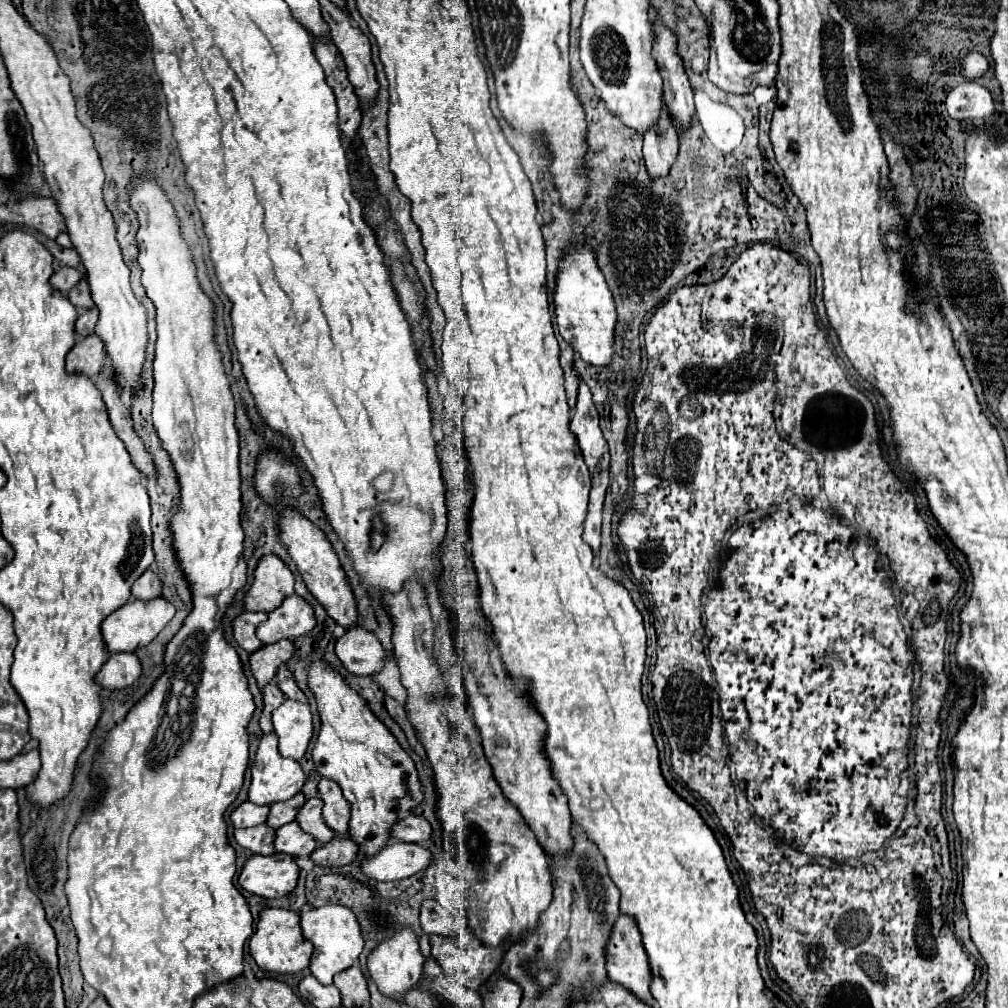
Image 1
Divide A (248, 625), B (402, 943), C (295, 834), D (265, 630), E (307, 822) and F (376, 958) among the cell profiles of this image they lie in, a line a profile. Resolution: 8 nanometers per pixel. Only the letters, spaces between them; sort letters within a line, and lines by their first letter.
A
B F
C
D
E

